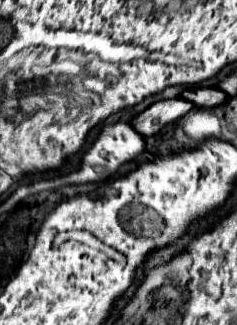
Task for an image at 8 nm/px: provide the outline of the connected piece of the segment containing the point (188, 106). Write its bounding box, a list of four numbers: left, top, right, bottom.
[132,100,194,136]

